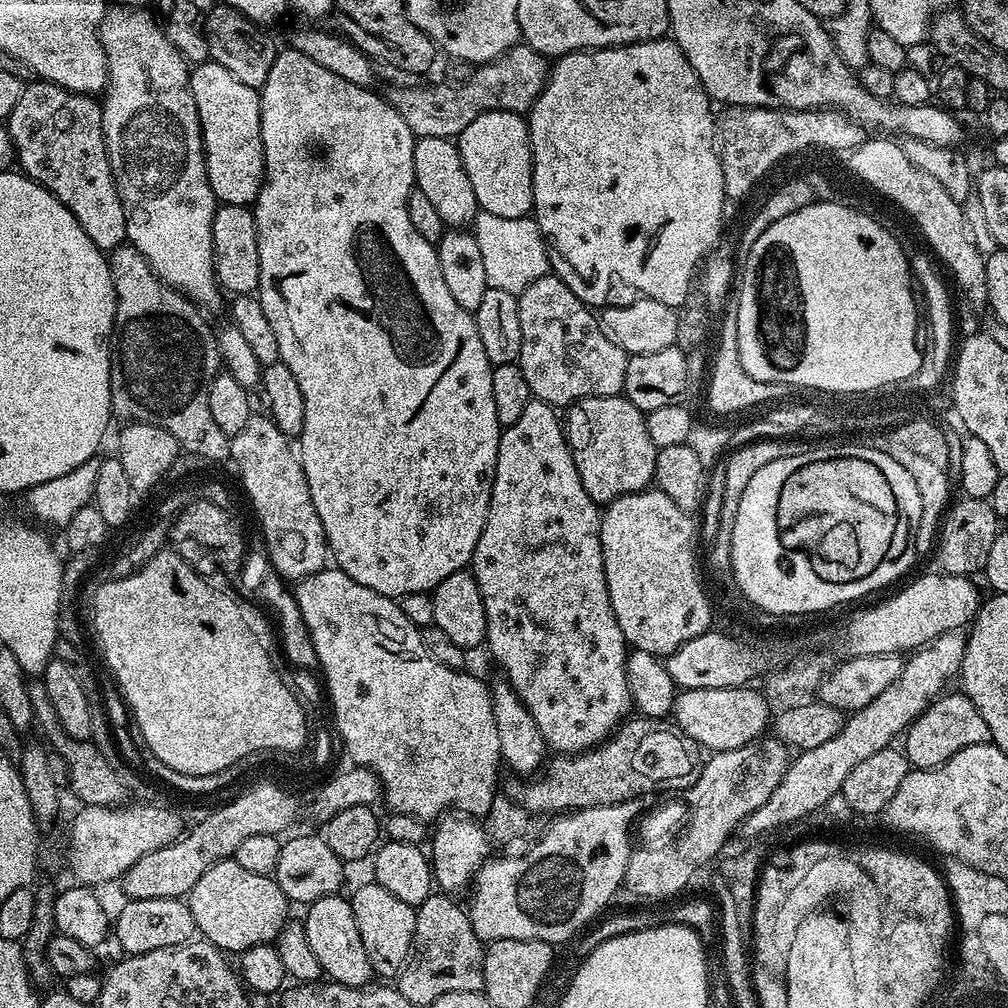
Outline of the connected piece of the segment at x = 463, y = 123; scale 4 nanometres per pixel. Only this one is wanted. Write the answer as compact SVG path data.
M517 42L509 52L503 52L497 60L492 60L488 64L479 65L475 69L476 72L469 78L465 84L428 84L425 88L392 88L389 92L386 92L386 99L389 104L394 106L394 110L398 110L398 114L402 114L402 122L406 122L406 126L410 126L413 136L419 138L421 136L433 136L434 138L456 138L459 137L462 130L466 130L466 126L470 126L470 122L474 122L474 118L478 118L478 114L486 114L487 112L493 112L494 110L502 110L503 112L519 112L521 114L527 114L531 112L534 102L542 94L544 87L548 85L548 74L550 71L549 57L544 56L541 52L535 52L526 43Z

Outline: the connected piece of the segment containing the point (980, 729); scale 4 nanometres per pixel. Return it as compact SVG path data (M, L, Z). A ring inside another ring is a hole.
M949 691L931 701L928 709L903 733L902 751L913 769L937 768L954 758L958 750L991 741L990 726L986 726L982 714L978 714L978 706L974 706L974 702L963 691L955 691Z

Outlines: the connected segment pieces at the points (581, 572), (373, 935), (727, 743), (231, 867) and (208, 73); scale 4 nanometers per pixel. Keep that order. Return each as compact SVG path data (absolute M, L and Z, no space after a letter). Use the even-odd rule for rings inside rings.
M534 398L528 403L526 410L522 410L518 422L514 422L501 431L496 473L488 507L488 521L478 538L478 546L472 555L470 571L472 577L478 582L478 590L482 590L482 606L486 606L486 649L488 648L489 654L496 659L497 666L504 671L503 679L516 691L518 698L522 698L526 710L534 714L534 722L538 722L538 730L542 730L542 738L549 749L556 754L575 754L603 744L629 715L633 707L632 695L626 682L626 662L630 645L624 639L622 626L618 626L618 618L614 618L614 606L610 602L610 594L606 586L606 570L602 562L602 538L600 537L602 512L596 501L590 498L590 494L586 494L582 486L582 478L578 478L572 449L568 447L566 428L561 417L560 420L556 417L556 412L557 409L553 405Z
M375 882L362 885L356 893L351 893L350 899L354 910L354 922L358 922L358 934L362 934L362 946L366 946L366 954L372 963L373 973L377 977L399 977L410 959L416 939L416 909L402 902L402 898L394 898L390 890Z
M752 686L714 690L686 688L677 695L670 716L675 727L690 738L694 738L694 742L698 742L701 749L709 753L738 750L738 746L746 746L761 739L767 733L764 732L767 728L769 731L770 712L768 716L767 700L769 697L761 692L755 692Z
M235 858L219 860L198 882L194 882L191 892L186 897L189 910L196 923L196 932L214 947L223 950L225 953L239 954L247 950L250 946L259 944L271 944L275 941L277 934L282 930L282 926L290 919L288 907L290 901L288 895L278 886L278 882L272 876L253 874L251 870L245 870L238 866Z
M210 58L191 69L188 85L204 135L204 161L210 190L214 190L220 204L255 205L264 184L259 91L238 82L230 70Z

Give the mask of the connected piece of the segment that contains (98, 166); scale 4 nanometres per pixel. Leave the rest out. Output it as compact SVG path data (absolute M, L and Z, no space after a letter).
M49 80L33 81L25 83L18 106L6 117L19 171L50 190L78 218L78 226L90 234L94 246L102 250L120 247L128 238L126 214L106 154L101 101L95 95L71 92Z

